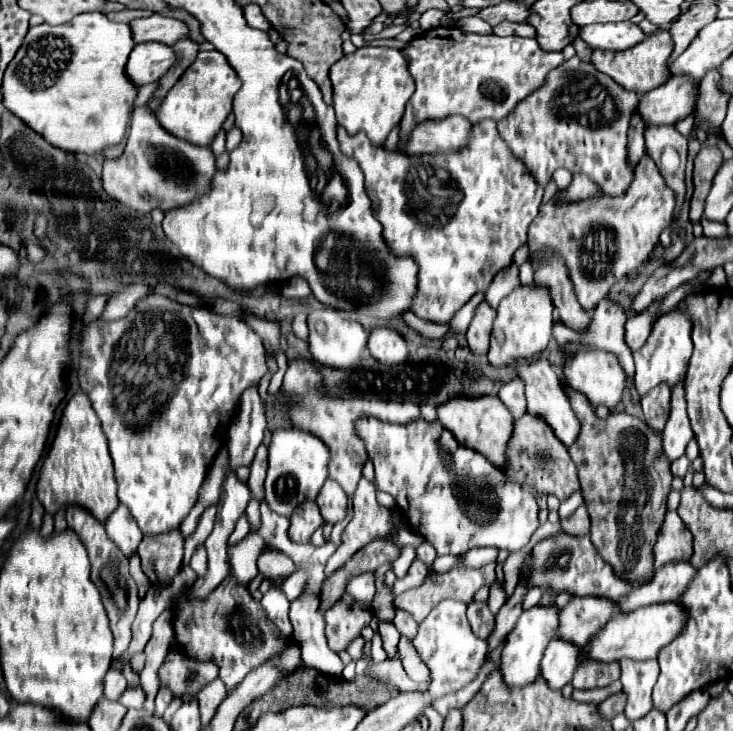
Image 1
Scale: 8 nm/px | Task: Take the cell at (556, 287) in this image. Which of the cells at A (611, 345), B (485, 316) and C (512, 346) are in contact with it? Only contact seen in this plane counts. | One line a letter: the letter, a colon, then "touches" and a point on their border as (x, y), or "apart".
A: touches (588, 326)
B: apart
C: touches (550, 297)

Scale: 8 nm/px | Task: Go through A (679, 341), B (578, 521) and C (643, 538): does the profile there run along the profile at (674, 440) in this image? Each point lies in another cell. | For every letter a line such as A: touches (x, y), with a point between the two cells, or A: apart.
A: touches (676, 384)
B: apart
C: touches (663, 451)

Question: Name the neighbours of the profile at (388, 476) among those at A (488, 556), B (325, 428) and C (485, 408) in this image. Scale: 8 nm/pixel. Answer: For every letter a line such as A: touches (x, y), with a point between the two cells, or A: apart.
A: touches (480, 546)
B: touches (381, 420)
C: touches (468, 446)

